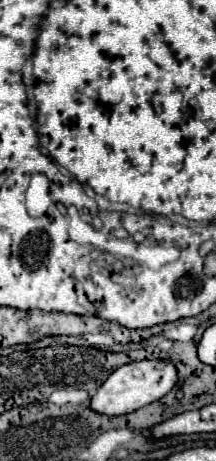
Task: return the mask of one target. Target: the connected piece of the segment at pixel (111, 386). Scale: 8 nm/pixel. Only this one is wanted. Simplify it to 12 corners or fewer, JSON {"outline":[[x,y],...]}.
{"outline":[[169,361],[113,371],[91,409],[125,415],[159,401],[177,381]]}

